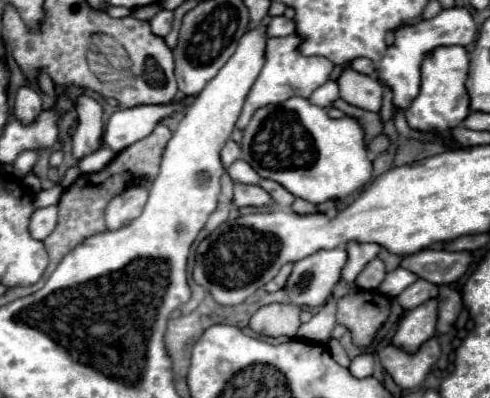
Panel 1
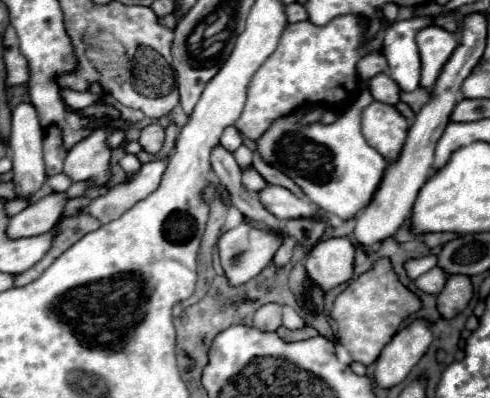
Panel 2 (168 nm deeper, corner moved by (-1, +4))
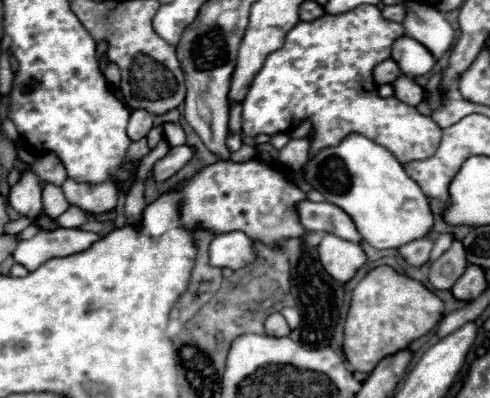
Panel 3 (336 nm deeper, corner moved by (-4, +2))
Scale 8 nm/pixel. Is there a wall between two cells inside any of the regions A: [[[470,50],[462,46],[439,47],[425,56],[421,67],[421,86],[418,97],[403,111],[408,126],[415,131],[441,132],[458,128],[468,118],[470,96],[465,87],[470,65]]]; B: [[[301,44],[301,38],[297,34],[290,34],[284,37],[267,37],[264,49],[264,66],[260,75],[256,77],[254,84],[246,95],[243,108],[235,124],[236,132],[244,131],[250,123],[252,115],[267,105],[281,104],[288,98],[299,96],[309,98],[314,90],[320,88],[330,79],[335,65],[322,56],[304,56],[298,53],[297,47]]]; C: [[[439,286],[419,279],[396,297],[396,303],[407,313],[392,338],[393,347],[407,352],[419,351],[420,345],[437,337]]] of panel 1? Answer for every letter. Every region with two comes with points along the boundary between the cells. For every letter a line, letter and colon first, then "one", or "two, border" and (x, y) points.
A: one
B: one
C: two, border (437, 297), (426, 299), (407, 311)

